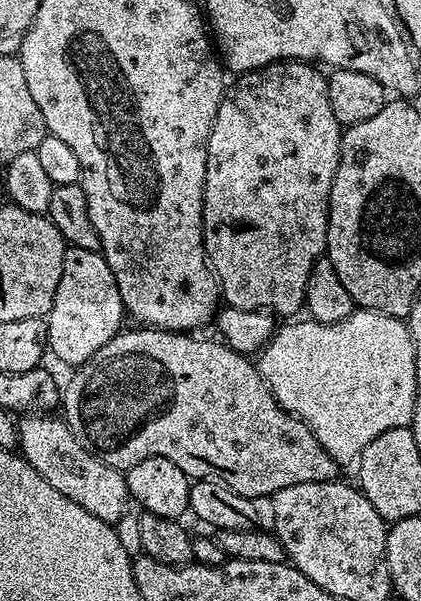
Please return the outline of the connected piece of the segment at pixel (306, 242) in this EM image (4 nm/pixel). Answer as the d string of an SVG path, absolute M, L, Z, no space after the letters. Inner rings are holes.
M283 61L268 64L266 67L256 68L254 71L248 71L237 76L235 83L229 84L228 90L222 96L220 101L220 109L216 113L216 121L212 125L212 133L206 142L206 172L204 173L204 205L202 206L202 240L204 241L204 249L206 250L206 258L213 270L215 279L218 280L218 289L221 298L224 300L225 306L235 307L236 309L248 309L249 311L269 311L275 316L290 315L286 317L294 317L297 311L303 310L306 301L306 286L308 285L308 277L312 273L312 269L316 265L318 259L323 258L326 250L326 234L328 233L328 217L330 216L330 194L332 193L332 181L336 177L336 169L338 168L338 158L342 152L342 132L344 130L342 124L336 121L336 113L332 113L332 101L328 101L328 85L326 84L327 76L321 75L317 71L317 66L311 65L309 62L301 61Z

